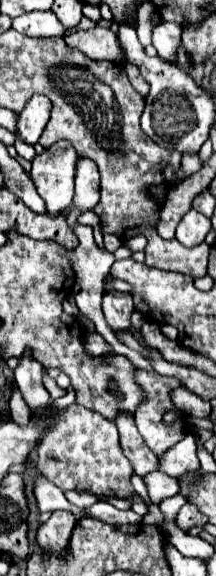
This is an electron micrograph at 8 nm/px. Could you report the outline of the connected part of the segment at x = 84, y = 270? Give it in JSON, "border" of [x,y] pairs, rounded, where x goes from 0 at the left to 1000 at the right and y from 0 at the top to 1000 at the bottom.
{"border":[[[343,365],[343,368],[324,368],[324,375],[310,375],[310,387],[343,396],[343,405],[370,417],[370,424],[361,424],[361,431],[352,434],[333,434],[333,462],[343,462],[343,472],[352,472],[352,486],[361,486],[361,493],[370,493],[370,507],[352,510],[352,528],[361,528],[361,535],[370,535],[370,542],[389,545],[389,549],[407,549],[435,563],[444,563],[444,573],[509,594],[509,599],[523,604],[523,609],[542,615],[583,618],[597,625],[611,625],[639,639],[667,639],[667,642],[713,642],[704,639],[704,632],[648,615],[648,611],[630,611],[593,604],[583,599],[565,597],[551,590],[537,590],[537,583],[519,580],[519,569],[491,563],[491,556],[481,556],[481,545],[472,545],[472,535],[463,535],[463,521],[472,521],[472,507],[481,507],[481,479],[509,472],[509,462],[528,458],[528,441],[519,438],[500,438],[500,434],[444,434],[435,431],[435,410],[426,394],[380,391],[361,385],[361,368]]]}

